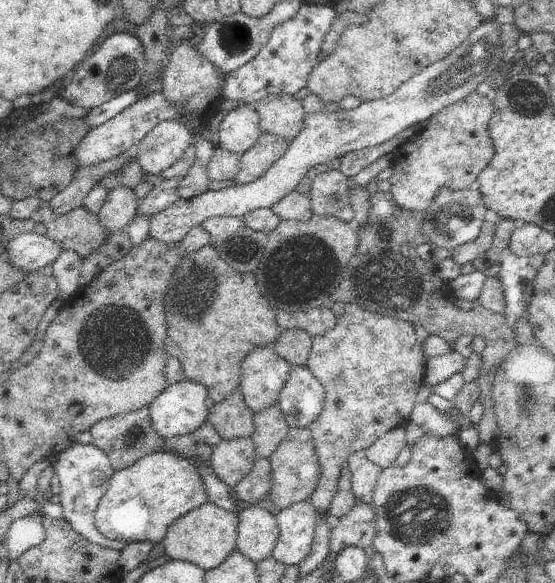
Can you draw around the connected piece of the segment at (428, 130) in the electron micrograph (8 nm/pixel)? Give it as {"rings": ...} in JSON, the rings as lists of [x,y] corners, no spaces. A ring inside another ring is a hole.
{"rings":[[[476,92],[468,94],[463,97],[463,100],[458,100],[436,112],[418,137],[409,139],[395,150],[394,162],[390,164],[393,169],[389,190],[392,199],[407,210],[425,212],[443,187],[452,191],[469,189],[471,182],[479,176],[494,155],[494,146],[488,131],[493,113],[492,96],[482,97]]]}

